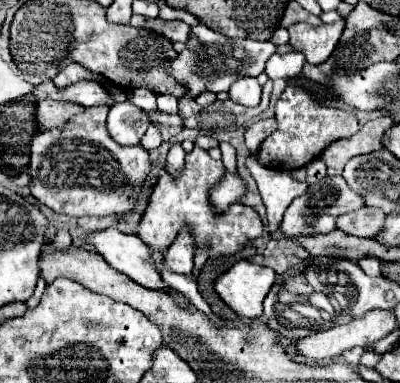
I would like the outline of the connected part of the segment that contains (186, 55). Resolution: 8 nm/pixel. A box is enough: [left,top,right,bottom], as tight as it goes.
[168,24,276,98]

